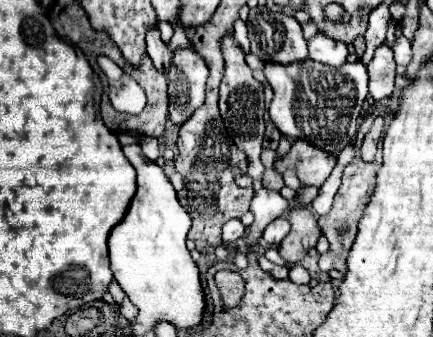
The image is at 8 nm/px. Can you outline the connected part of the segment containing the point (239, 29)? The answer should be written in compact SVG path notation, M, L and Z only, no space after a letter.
M237 19L234 23L234 39L240 47L244 50L245 53L249 51L249 39L248 39L248 28L245 25L246 22L241 19Z

